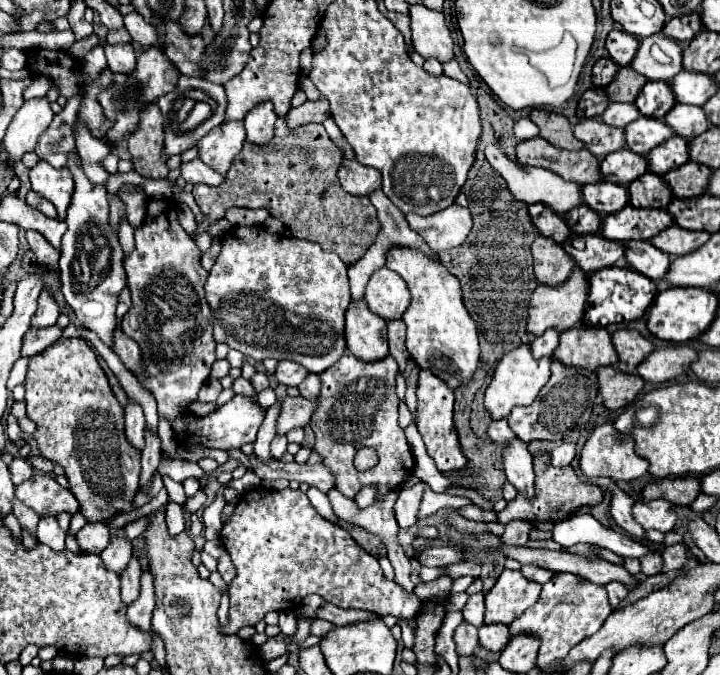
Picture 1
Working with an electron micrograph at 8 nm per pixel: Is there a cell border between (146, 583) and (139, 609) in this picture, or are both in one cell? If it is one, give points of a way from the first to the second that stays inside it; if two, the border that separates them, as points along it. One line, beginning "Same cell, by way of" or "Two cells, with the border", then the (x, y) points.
Same cell, by way of (146, 596)

